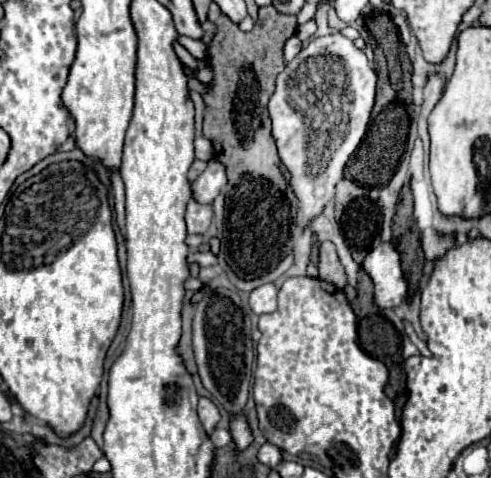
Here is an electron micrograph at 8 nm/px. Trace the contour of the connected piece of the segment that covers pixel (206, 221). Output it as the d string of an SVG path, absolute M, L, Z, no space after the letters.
M191 198L186 206L185 222L188 234L204 234L212 223L214 213L210 205L199 204Z

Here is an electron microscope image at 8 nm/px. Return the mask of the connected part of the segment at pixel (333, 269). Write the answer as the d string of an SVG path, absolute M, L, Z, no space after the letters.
M328 243L326 261L320 261L318 269L320 269L320 279L322 281L328 281L328 283L336 285L338 289L342 289L346 285L346 273L344 273L344 267L340 265L340 261L338 261L336 247L332 243Z

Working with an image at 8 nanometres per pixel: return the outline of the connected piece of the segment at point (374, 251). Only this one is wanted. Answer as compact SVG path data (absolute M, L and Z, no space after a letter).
M392 243L373 247L362 261L362 269L374 283L374 301L378 307L394 309L406 299L406 281L402 277L400 253Z

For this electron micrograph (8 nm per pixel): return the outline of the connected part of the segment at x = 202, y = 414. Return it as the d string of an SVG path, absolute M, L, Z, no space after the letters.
M200 397L198 417L200 417L200 423L202 423L202 427L206 429L206 433L212 433L214 427L216 427L216 423L220 421L220 411L218 411L218 407L214 405L212 399Z

